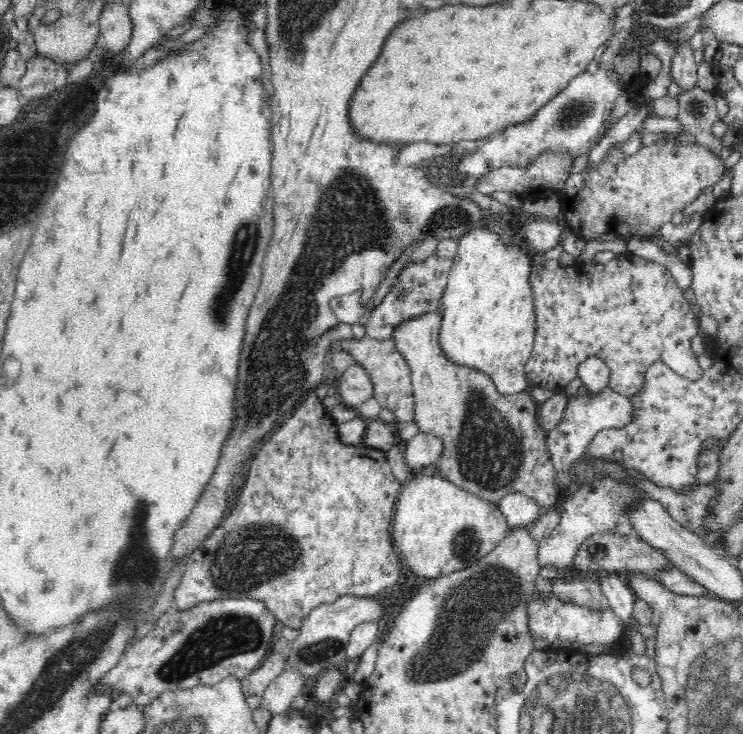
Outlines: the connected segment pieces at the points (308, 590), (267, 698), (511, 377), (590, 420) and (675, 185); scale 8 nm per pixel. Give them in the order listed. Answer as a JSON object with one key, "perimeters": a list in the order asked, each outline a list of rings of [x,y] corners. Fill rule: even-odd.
{"perimeters":[[[[307,395],[300,398],[297,406],[293,407],[291,414],[284,414],[280,420],[269,431],[269,434],[254,448],[251,457],[247,461],[244,480],[236,489],[236,497],[223,518],[216,524],[204,540],[200,540],[196,550],[188,556],[188,564],[184,565],[183,575],[177,588],[174,590],[174,602],[178,612],[184,612],[193,606],[198,606],[203,602],[212,602],[218,599],[227,598],[253,598],[265,602],[274,616],[275,621],[290,628],[300,626],[300,621],[304,615],[313,608],[320,605],[327,605],[339,600],[342,597],[352,597],[362,601],[380,601],[386,598],[392,588],[400,582],[402,576],[401,562],[397,551],[393,548],[392,540],[389,538],[390,526],[395,514],[395,502],[398,498],[402,482],[396,479],[389,466],[385,451],[368,447],[364,444],[351,445],[340,441],[336,434],[336,423],[330,414],[325,413],[320,401],[314,395]]],[[[284,669],[262,690],[260,705],[272,714],[290,709],[294,697],[302,694],[304,678],[300,674]]],[[[473,230],[457,239],[453,265],[440,298],[437,339],[442,358],[450,366],[460,366],[469,373],[484,374],[502,395],[518,395],[528,384],[525,367],[533,350],[536,326],[532,291],[528,285],[533,257],[520,248],[519,241],[498,239],[492,233]]],[[[609,384],[602,386],[600,390],[589,391],[584,396],[574,394],[574,396],[566,396],[566,398],[567,402],[562,418],[547,433],[547,445],[551,453],[551,460],[555,463],[556,471],[558,471],[557,487],[563,497],[568,496],[568,490],[574,488],[575,480],[568,474],[572,469],[572,463],[582,456],[584,449],[590,446],[600,430],[610,426],[624,426],[629,422],[630,411],[633,410],[629,398],[616,392]]],[[[656,142],[655,145],[644,147],[627,158],[623,158],[621,151],[617,152],[615,146],[595,169],[588,172],[584,170],[566,178],[559,196],[565,225],[570,228],[572,234],[587,239],[608,233],[632,237],[635,240],[644,239],[656,234],[659,226],[670,223],[674,212],[683,211],[684,207],[692,204],[708,186],[714,186],[724,180],[724,172],[726,160],[708,146],[702,146],[700,142],[692,142],[692,145]]]]}

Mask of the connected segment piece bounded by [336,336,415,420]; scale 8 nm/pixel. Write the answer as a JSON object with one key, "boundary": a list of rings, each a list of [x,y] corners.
{"boundary":[[[347,336],[346,342],[340,344],[342,348],[336,351],[346,351],[352,356],[352,365],[360,366],[372,383],[373,398],[382,408],[388,408],[388,415],[397,420],[413,420],[415,412],[413,400],[413,386],[411,385],[411,369],[408,360],[400,353],[396,340],[377,341],[363,337],[356,339]]]}

